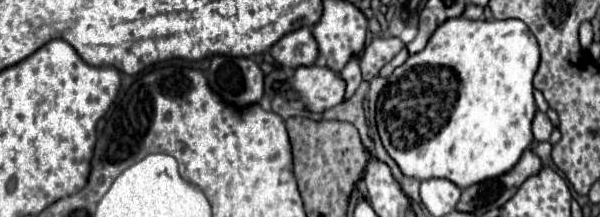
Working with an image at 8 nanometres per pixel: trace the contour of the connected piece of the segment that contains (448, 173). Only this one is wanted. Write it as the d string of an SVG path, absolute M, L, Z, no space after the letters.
M448 19L432 33L424 51L410 55L404 65L394 69L384 91L378 95L376 125L384 149L406 177L420 181L442 177L460 189L510 171L532 143L530 123L536 113L532 77L538 61L538 43L530 29L518 19Z

